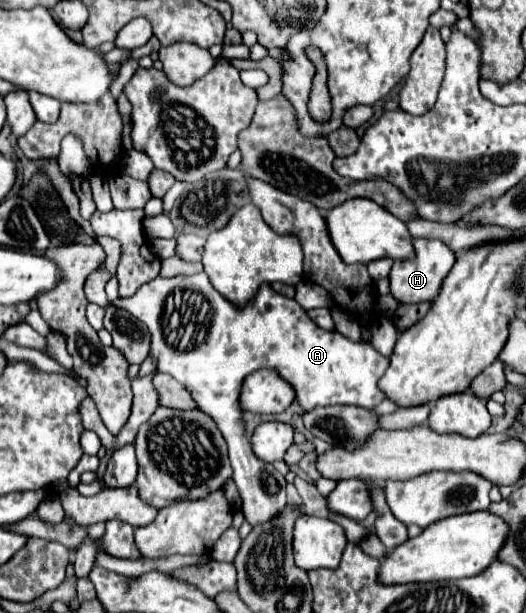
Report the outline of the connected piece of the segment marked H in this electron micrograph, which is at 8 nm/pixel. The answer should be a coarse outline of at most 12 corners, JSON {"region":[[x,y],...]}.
{"region":[[415,239],[415,259],[389,275],[399,303],[437,297],[455,263],[439,239]]}

